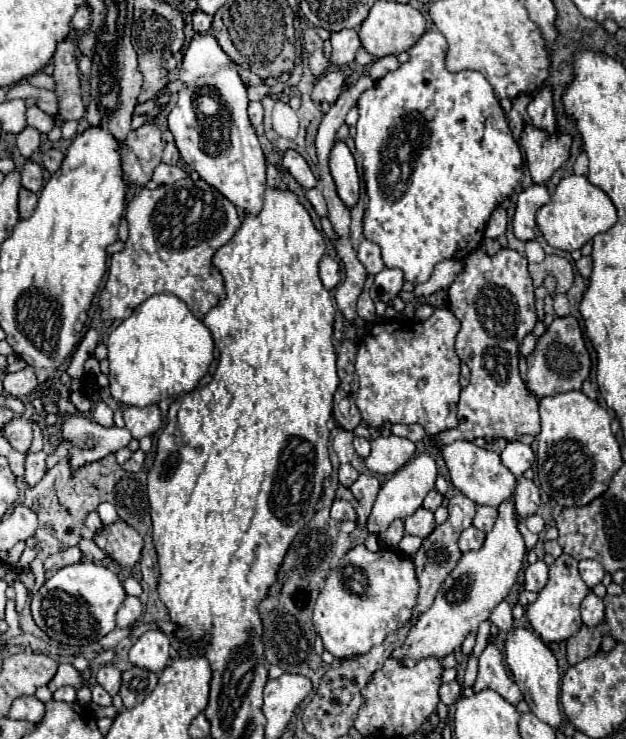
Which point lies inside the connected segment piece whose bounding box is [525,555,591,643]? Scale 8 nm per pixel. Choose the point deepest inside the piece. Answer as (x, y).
(554, 616)

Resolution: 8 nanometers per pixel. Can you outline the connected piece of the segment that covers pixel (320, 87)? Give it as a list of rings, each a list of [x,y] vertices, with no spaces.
[[[343,69],[323,73],[323,75],[317,79],[315,87],[313,87],[311,99],[313,99],[315,103],[317,103],[317,101],[329,101],[329,103],[335,101],[335,99],[341,95],[343,87],[345,87],[347,75],[349,75],[349,73],[343,71]]]

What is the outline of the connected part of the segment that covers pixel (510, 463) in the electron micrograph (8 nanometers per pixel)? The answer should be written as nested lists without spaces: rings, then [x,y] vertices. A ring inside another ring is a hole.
[[[521,441],[507,443],[507,447],[501,453],[501,463],[515,475],[521,477],[535,461],[533,449],[529,445],[523,445]]]

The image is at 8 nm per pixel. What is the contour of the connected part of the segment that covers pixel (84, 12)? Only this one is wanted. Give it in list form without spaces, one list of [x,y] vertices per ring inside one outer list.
[[[79,5],[77,7],[77,11],[75,11],[75,15],[73,15],[73,27],[77,29],[77,31],[83,31],[83,29],[87,29],[87,25],[89,25],[89,21],[91,21],[91,11],[89,11],[89,7],[87,5]]]

